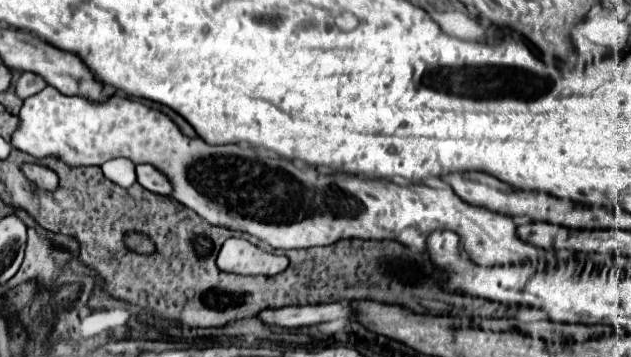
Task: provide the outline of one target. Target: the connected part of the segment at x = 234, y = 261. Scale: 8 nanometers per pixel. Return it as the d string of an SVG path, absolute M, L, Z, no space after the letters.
M245 239L227 241L227 267L235 275L277 275L287 269L289 259L285 255L267 253Z

